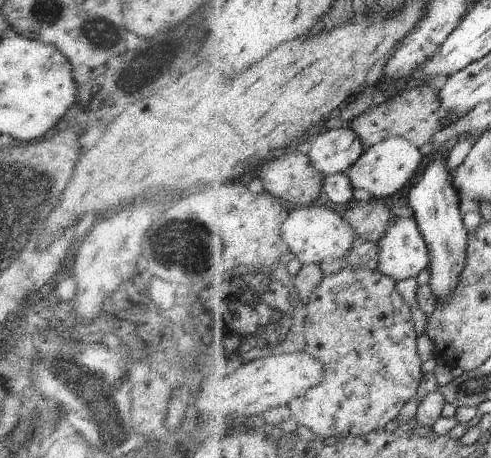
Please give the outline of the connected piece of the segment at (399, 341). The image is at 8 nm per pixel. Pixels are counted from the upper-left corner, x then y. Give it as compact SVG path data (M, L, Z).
M348 267L335 275L326 275L311 296L306 320L306 350L318 357L327 368L322 384L290 404L292 417L308 426L324 440L332 436L367 435L386 428L395 421L404 406L418 394L424 380L424 362L419 353L419 335L412 308L398 292L398 281L380 270Z

